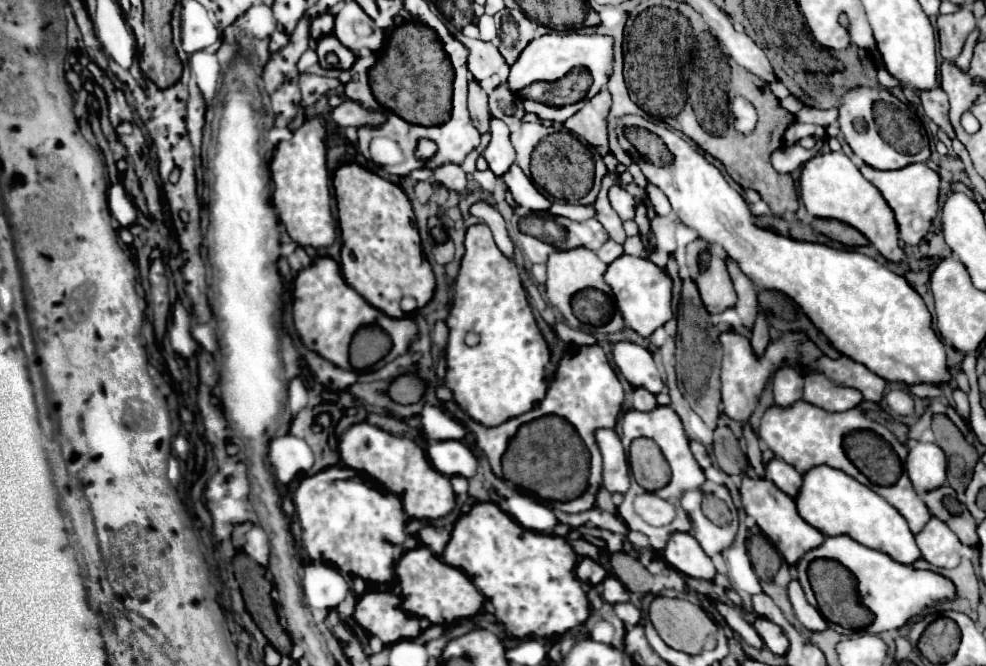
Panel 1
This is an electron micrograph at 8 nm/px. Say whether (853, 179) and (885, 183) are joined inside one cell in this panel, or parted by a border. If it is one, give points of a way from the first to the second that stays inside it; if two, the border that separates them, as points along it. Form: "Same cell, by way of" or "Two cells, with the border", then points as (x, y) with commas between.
Two cells, with the border (859, 162), (861, 174), (881, 192), (882, 197), (886, 200), (886, 205), (893, 209), (894, 219), (897, 221), (900, 232), (900, 239), (904, 244)

